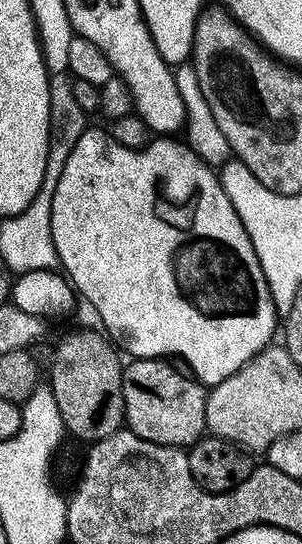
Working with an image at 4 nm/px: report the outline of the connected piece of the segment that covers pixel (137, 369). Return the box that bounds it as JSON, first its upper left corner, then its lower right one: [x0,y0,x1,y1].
[121,358,206,449]

